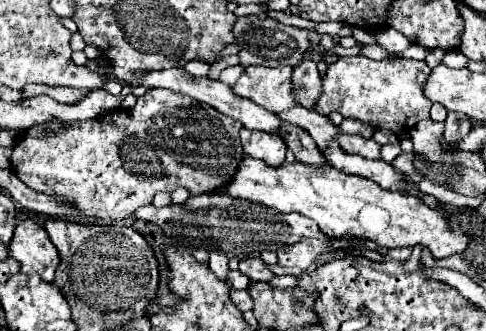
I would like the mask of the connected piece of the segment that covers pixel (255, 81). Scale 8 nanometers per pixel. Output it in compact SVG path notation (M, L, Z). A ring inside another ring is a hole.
M279 65L275 69L247 67L243 77L233 85L233 93L251 99L261 107L267 107L275 115L289 111L293 107L299 107L297 99L293 97L291 71L293 69L289 65Z

